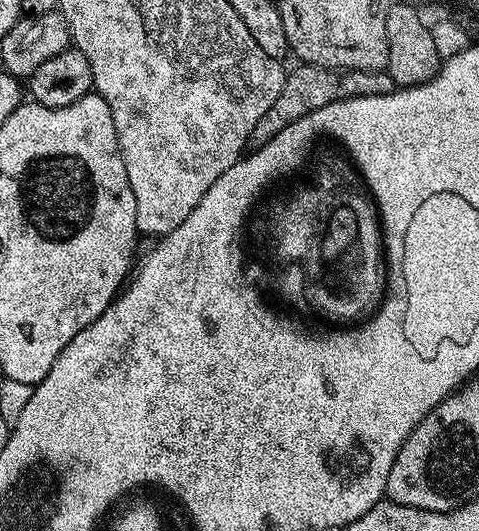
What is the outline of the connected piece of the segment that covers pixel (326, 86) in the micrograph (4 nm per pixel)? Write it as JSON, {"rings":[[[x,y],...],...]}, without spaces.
{"rings":[[[299,63],[298,68],[290,68],[284,86],[280,90],[280,98],[268,106],[268,110],[256,122],[250,135],[251,149],[264,146],[272,142],[284,126],[292,126],[296,118],[304,118],[304,114],[312,114],[312,110],[320,110],[320,106],[328,106],[328,102],[340,102],[357,96],[375,96],[376,94],[392,94],[396,87],[392,74],[385,70],[365,72],[352,70],[351,72],[337,68],[321,68],[315,64]]]}

